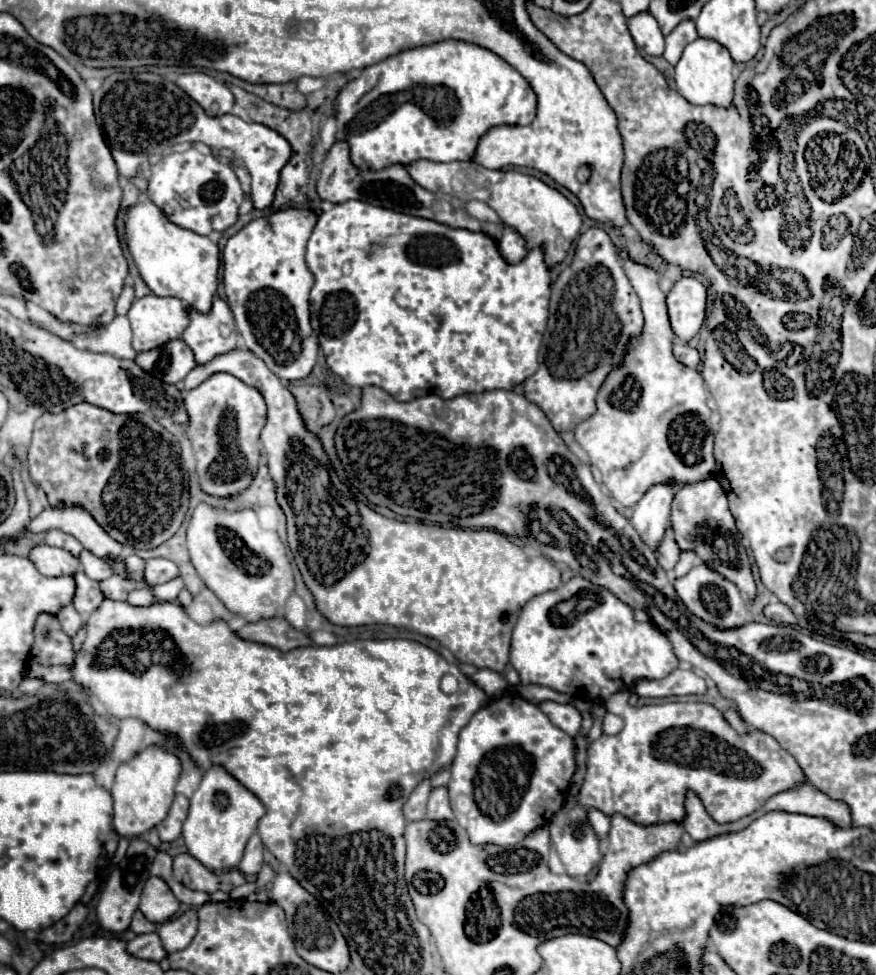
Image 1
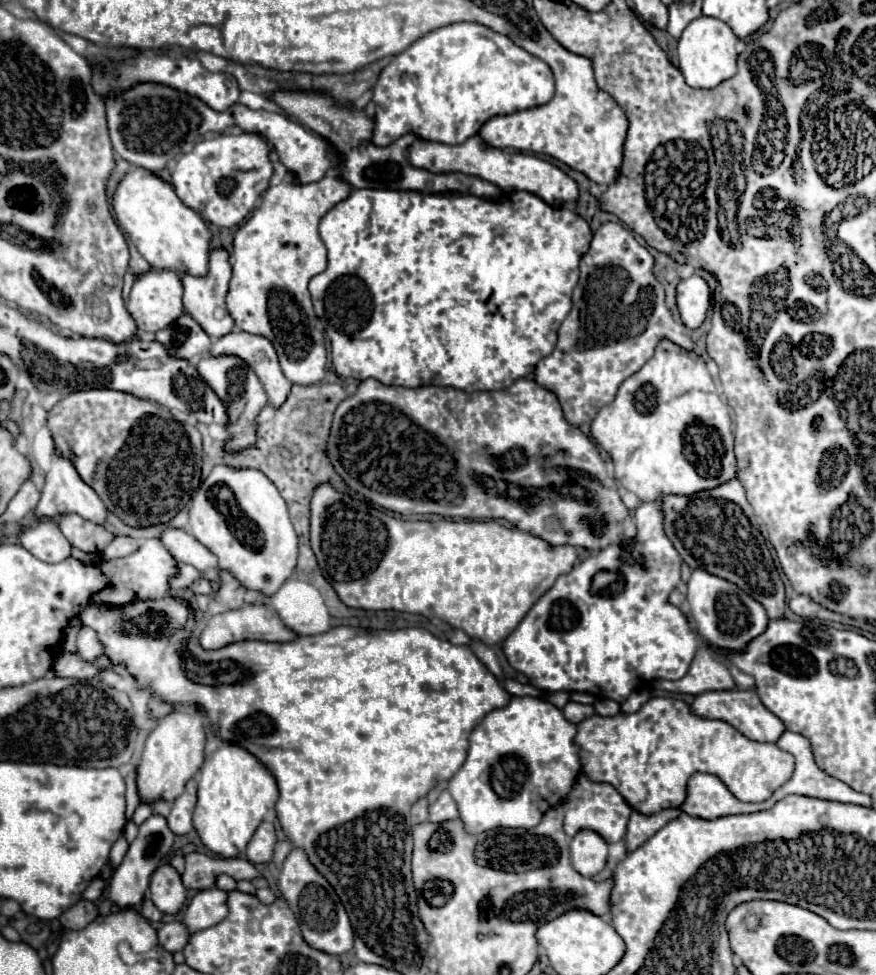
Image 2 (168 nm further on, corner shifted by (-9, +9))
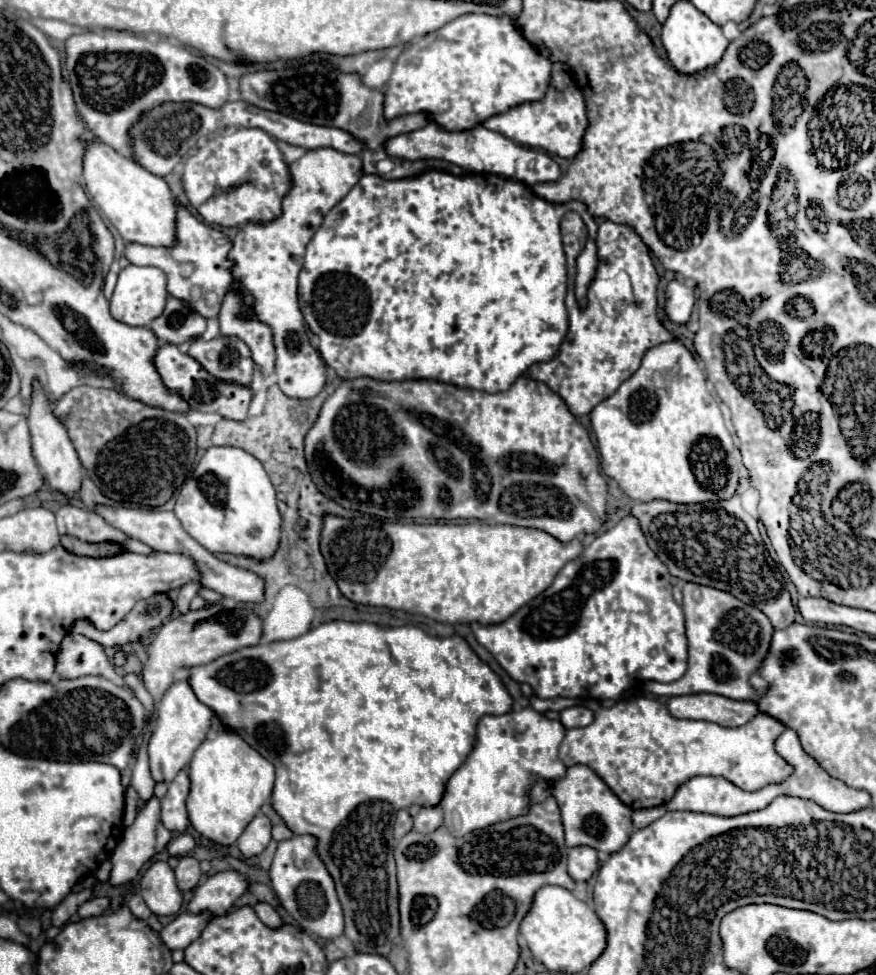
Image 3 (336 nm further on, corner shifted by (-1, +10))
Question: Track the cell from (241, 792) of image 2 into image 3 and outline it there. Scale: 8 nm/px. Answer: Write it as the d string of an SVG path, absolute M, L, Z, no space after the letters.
M223 731L215 739L205 739L195 751L189 765L189 777L191 791L187 797L187 811L193 829L205 839L229 847L271 797L275 767L235 731Z

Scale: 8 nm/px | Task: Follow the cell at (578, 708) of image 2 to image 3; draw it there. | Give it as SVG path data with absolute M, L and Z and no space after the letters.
M575 705L575 707L569 707L569 709L563 709L561 711L561 723L571 729L571 727L585 727L593 721L593 711L589 707L581 707L581 705Z

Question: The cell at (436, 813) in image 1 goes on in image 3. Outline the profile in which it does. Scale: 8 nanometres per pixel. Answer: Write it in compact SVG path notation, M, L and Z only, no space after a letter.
M435 805L435 807L423 807L417 813L413 829L421 833L429 833L429 831L435 831L439 825L443 825L443 811L439 805Z

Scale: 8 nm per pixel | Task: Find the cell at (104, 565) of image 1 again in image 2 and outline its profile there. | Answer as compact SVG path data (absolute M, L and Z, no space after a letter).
M117 536L101 554L105 560L111 560L111 558L121 558L121 556L127 556L127 554L133 554L135 550L139 548L139 542L135 538L129 538L129 536Z

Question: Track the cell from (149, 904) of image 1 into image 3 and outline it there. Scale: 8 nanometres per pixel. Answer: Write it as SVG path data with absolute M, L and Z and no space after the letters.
M165 861L153 863L141 877L141 895L155 915L175 915L183 903L175 873Z

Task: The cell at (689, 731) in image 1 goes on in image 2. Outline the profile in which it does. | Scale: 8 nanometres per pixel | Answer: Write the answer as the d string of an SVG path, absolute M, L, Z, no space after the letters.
M651 698L647 704L643 704L641 710L633 714L595 714L577 724L577 734L573 742L579 746L581 770L595 782L613 784L617 792L627 800L627 804L641 814L657 814L667 808L679 808L685 802L687 780L695 772L719 776L725 786L743 802L763 802L791 778L795 766L795 758L779 750L777 744L753 742L723 720L707 720L695 716L685 702L673 698Z

